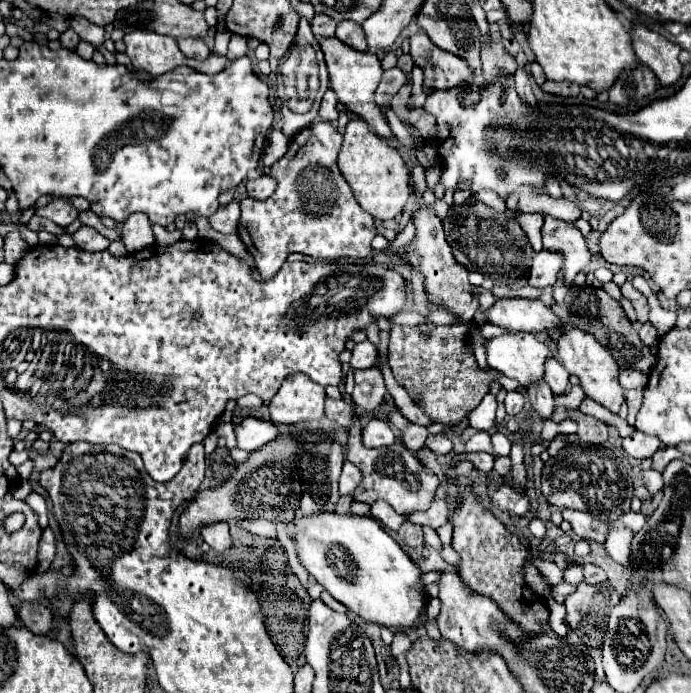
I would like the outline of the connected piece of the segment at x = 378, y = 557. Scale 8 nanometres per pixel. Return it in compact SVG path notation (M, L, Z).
M325 512L313 518L295 516L295 524L295 544L301 564L335 600L365 622L417 638L421 624L427 622L425 606L429 602L421 580L423 572L375 518Z

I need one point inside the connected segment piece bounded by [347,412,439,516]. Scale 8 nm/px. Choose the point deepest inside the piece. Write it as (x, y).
(393, 474)

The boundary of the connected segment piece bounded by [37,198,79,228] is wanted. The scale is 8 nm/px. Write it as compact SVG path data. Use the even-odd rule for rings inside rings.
M55 198L51 204L47 204L45 208L37 208L37 214L43 218L53 220L59 226L69 226L75 218L77 218L77 210L69 204L67 198Z

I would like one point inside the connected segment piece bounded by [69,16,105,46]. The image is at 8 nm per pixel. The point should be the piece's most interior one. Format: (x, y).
(87, 31)

